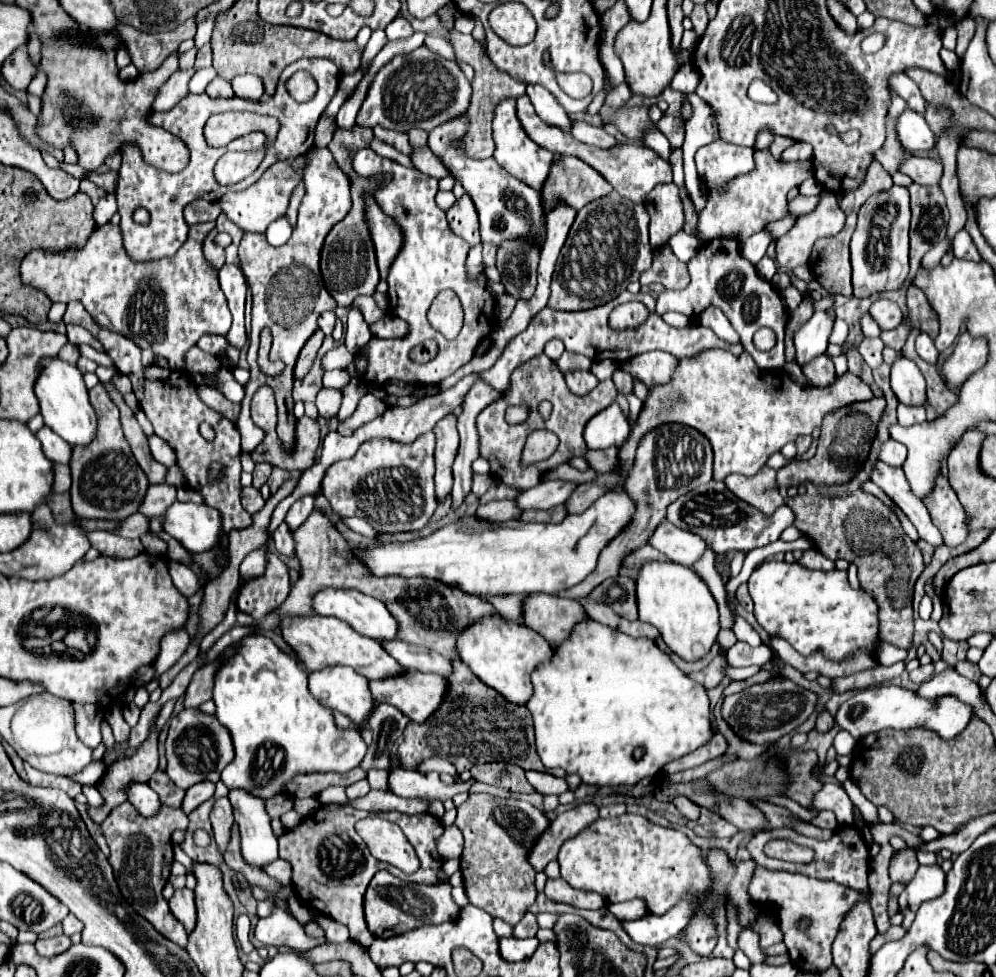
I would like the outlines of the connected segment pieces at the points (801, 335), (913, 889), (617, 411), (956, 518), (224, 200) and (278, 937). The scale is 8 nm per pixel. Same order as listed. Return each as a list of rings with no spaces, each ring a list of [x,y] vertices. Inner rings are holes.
[[[816,311],[812,319],[802,325],[794,335],[794,345],[798,347],[796,363],[802,367],[810,363],[810,359],[816,359],[826,351],[828,335],[832,331],[834,321],[826,315],[826,311]]]
[[[940,863],[930,867],[920,865],[914,879],[906,885],[904,893],[900,895],[900,911],[904,913],[902,927],[908,929],[916,917],[918,907],[928,899],[942,895],[942,891],[944,891],[944,871]]]
[[[612,403],[598,415],[594,415],[586,429],[584,429],[584,441],[590,449],[606,449],[610,445],[620,447],[630,433],[630,425],[618,403]]]
[[[938,477],[938,483],[924,505],[928,507],[932,523],[940,529],[946,545],[956,547],[966,539],[966,513],[946,477]]]
[[[296,157],[296,159],[286,159],[286,161],[278,161],[274,163],[254,185],[250,185],[244,191],[238,193],[226,193],[224,197],[220,197],[220,207],[222,213],[228,215],[230,221],[234,221],[240,229],[244,231],[266,231],[268,223],[272,223],[276,217],[284,215],[290,195],[294,191],[294,187],[302,181],[302,167],[304,167],[304,159]]]
[[[276,907],[270,917],[258,919],[258,925],[254,927],[254,937],[262,945],[268,945],[268,947],[288,945],[298,951],[308,951],[314,945],[326,941],[326,939],[310,939],[304,933],[302,925],[294,917],[290,917],[286,911],[282,911],[280,907]]]

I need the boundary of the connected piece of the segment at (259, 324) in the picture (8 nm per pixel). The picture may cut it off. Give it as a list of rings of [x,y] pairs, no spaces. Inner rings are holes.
[[[310,149],[306,153],[306,195],[300,205],[298,223],[294,227],[294,233],[288,243],[282,247],[272,247],[264,235],[258,233],[244,233],[240,243],[240,267],[248,279],[250,291],[252,291],[252,331],[250,331],[250,347],[248,347],[248,365],[250,365],[250,381],[246,383],[246,397],[242,401],[242,411],[238,419],[238,431],[242,435],[242,449],[246,453],[254,451],[254,447],[262,441],[262,429],[252,425],[250,419],[250,401],[258,387],[270,385],[276,395],[278,405],[278,437],[282,443],[282,449],[290,455],[294,451],[294,427],[296,417],[292,413],[294,401],[292,401],[292,369],[296,363],[296,357],[302,349],[302,345],[308,341],[308,337],[318,329],[318,317],[322,311],[334,311],[336,303],[330,299],[330,293],[322,285],[320,277],[320,249],[324,243],[324,237],[328,231],[350,211],[352,199],[350,199],[350,183],[348,177],[342,173],[342,169],[334,163],[334,157],[328,149]],[[264,327],[272,329],[272,355],[278,355],[286,363],[284,371],[280,375],[266,375],[260,371],[256,363],[258,355],[258,335]]]

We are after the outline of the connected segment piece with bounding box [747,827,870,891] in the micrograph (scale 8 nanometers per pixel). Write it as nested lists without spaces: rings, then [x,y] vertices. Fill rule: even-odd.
[[[840,827],[834,837],[830,841],[816,841],[816,839],[810,839],[810,837],[804,837],[804,835],[798,835],[796,831],[792,829],[770,829],[770,831],[758,831],[750,843],[747,845],[752,859],[756,864],[763,866],[769,870],[780,870],[789,872],[798,872],[808,877],[818,877],[818,879],[836,881],[836,883],[842,883],[846,887],[852,887],[852,889],[858,889],[858,891],[866,891],[868,889],[868,861],[870,861],[870,855],[868,855],[868,845],[864,841],[864,837],[860,835],[858,829],[854,827]],[[772,839],[788,839],[798,845],[804,845],[804,847],[810,847],[814,849],[814,861],[810,863],[786,863],[786,861],[780,861],[780,859],[772,859],[764,853],[764,845]]]

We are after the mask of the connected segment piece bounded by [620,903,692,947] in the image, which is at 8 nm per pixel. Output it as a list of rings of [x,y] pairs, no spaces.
[[[680,903],[676,907],[672,907],[666,915],[658,917],[658,915],[644,915],[644,919],[636,919],[636,921],[620,921],[624,931],[630,935],[630,939],[636,945],[662,945],[668,939],[676,937],[688,923],[692,915],[692,907],[690,903]]]

